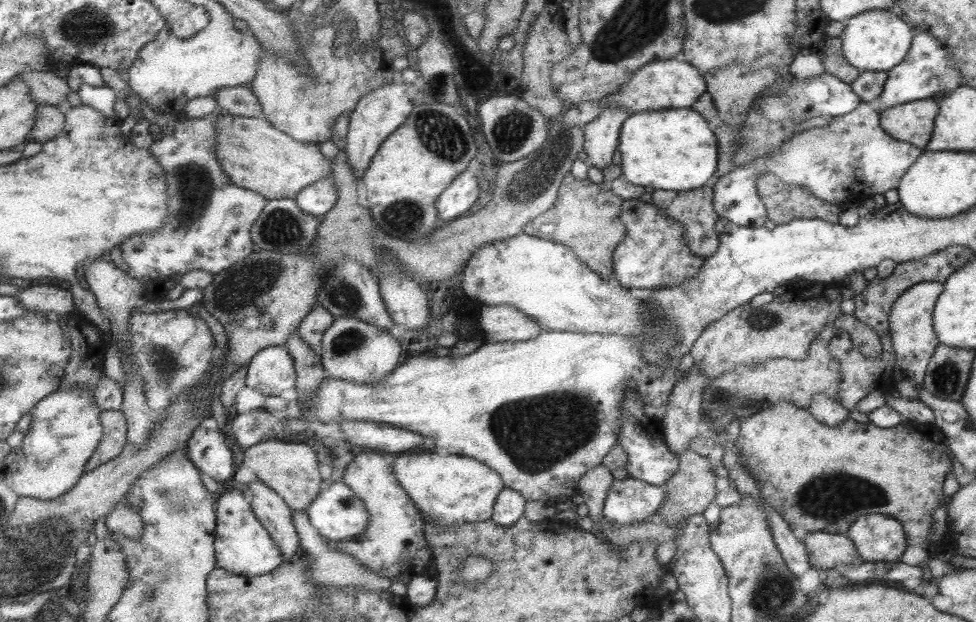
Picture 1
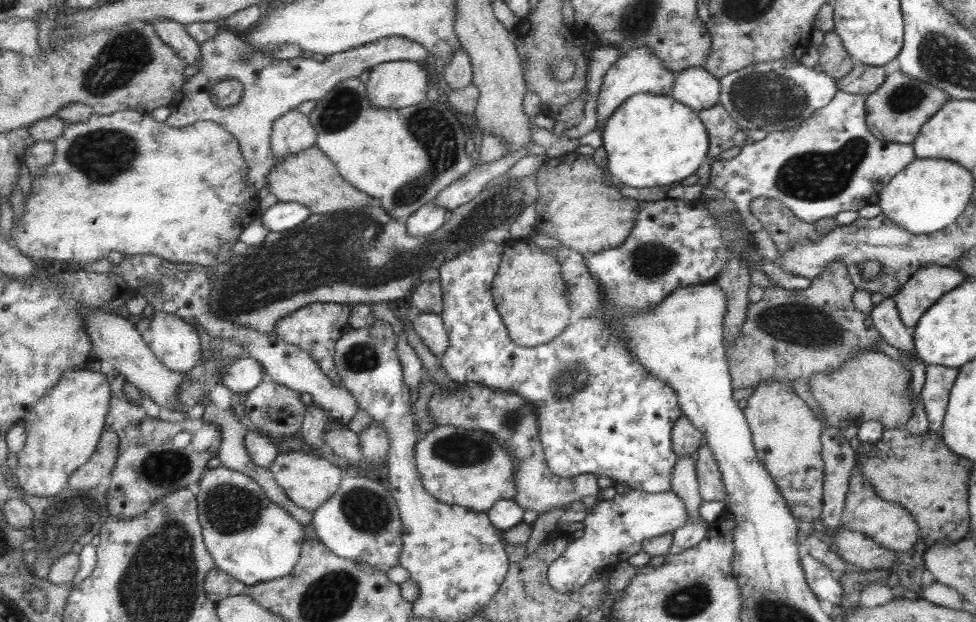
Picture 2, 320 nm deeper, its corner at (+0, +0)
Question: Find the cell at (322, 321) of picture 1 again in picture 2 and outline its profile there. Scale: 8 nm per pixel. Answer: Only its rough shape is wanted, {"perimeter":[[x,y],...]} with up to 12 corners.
{"perimeter":[[314,303],[274,332],[343,386],[335,355],[352,303]]}

